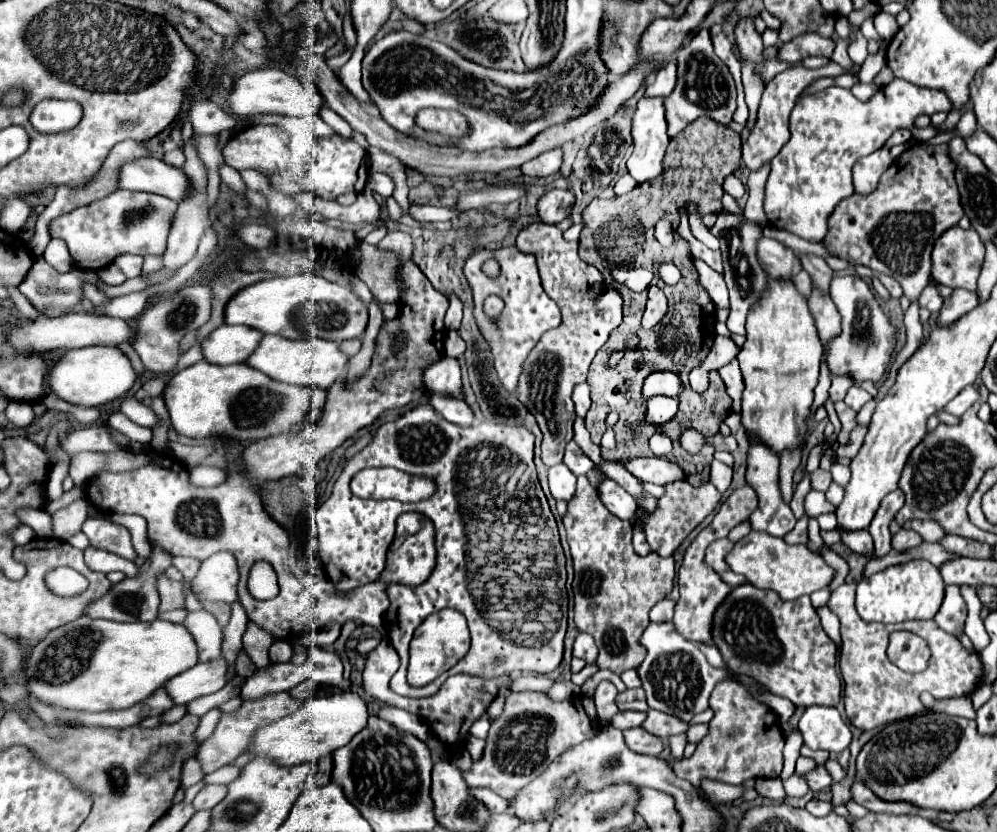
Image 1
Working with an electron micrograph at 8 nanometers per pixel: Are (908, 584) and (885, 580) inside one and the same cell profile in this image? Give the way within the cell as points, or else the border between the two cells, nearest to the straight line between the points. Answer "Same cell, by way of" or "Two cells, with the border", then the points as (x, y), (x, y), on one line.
Same cell, by way of (908, 594), (886, 597)

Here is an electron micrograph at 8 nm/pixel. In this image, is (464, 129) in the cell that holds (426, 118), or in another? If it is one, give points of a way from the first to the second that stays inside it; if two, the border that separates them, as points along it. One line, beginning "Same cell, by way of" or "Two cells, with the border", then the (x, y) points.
Same cell, by way of (453, 131)

